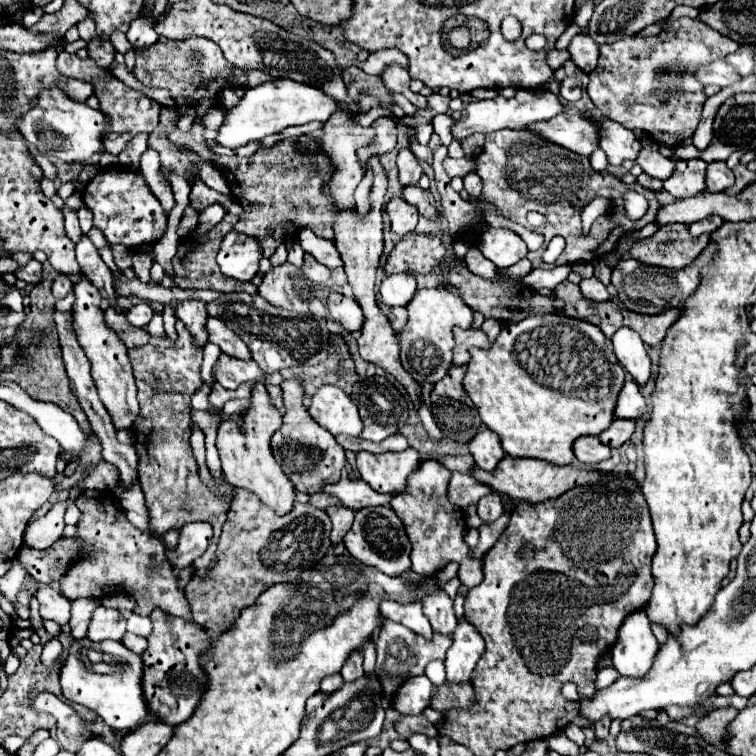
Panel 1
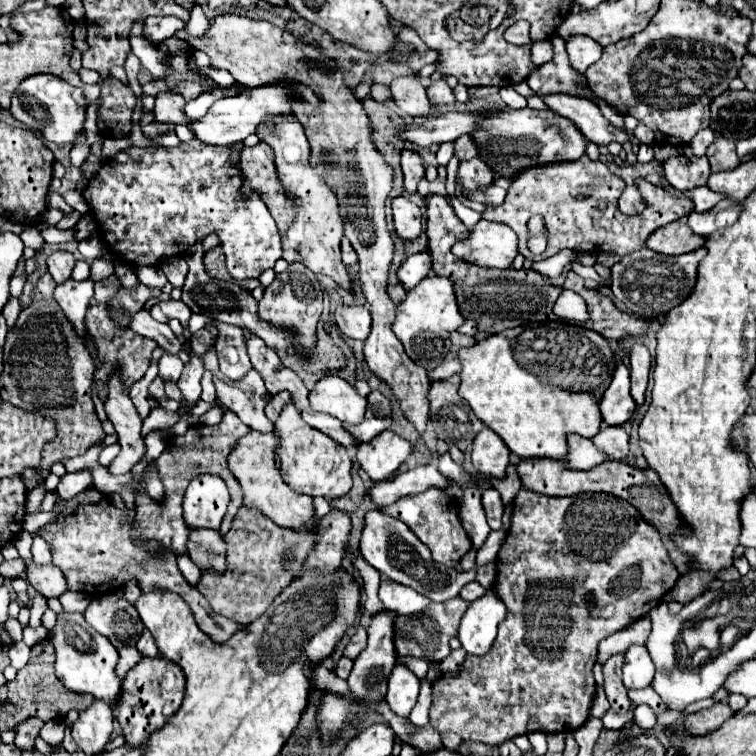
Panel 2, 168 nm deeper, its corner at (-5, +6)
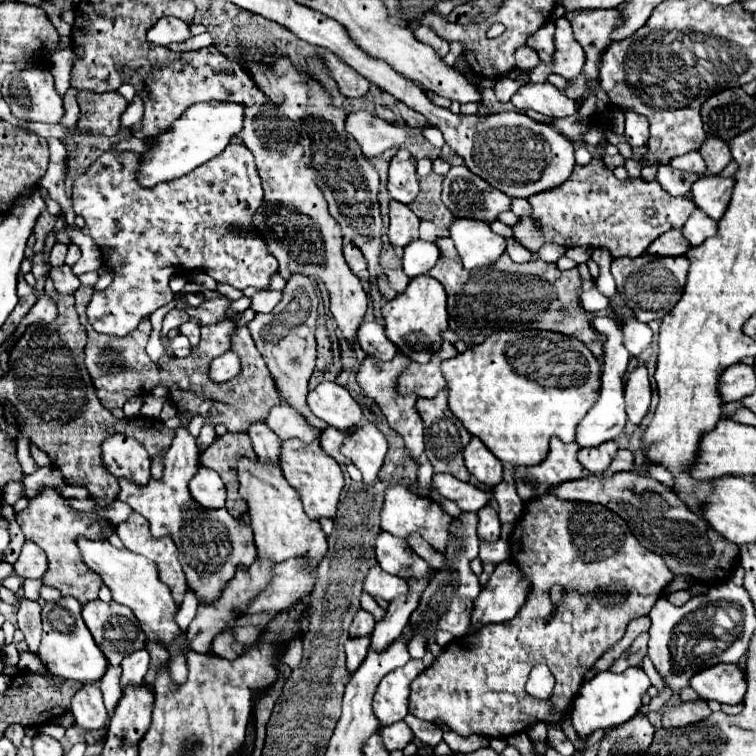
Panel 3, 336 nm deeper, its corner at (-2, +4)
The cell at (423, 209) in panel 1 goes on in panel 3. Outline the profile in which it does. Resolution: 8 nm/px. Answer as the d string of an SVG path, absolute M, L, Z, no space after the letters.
M439 237L435 245L439 247L441 255L429 275L443 283L449 297L449 327L455 329L465 343L481 343L497 329L517 331L519 325L529 329L557 331L583 343L599 339L599 333L591 325L589 313L583 309L579 299L581 281L577 279L577 267L559 271L555 265L541 259L517 265L507 253L503 253L491 267L481 271L463 271L459 255L455 255L455 247L449 237Z

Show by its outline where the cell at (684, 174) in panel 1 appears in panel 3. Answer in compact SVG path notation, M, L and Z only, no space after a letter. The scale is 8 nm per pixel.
M659 165L659 173L657 173L657 181L661 183L661 187L677 197L677 195L687 195L691 191L691 185L699 179L697 173L687 173L681 169L675 169L671 165Z

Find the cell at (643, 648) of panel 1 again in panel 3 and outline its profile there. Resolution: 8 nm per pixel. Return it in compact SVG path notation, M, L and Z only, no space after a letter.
M629 667L623 673L597 673L593 679L583 683L583 691L579 691L579 699L575 701L571 721L577 729L577 735L585 739L595 729L615 727L629 721L641 707L641 697L649 689L649 677L641 667Z

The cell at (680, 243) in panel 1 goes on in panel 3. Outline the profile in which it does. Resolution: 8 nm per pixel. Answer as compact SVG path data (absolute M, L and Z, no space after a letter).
M675 229L675 231L667 231L667 235L661 235L659 239L655 239L655 243L651 243L651 247L647 247L647 253L661 255L661 257L679 257L679 255L685 255L689 249L691 249L691 245L683 237L681 229Z

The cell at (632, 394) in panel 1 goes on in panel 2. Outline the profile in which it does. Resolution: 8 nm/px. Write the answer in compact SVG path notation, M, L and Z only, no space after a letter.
M618 361L612 383L600 401L602 421L606 421L606 425L624 425L634 411L636 403L630 395L630 371L622 361Z

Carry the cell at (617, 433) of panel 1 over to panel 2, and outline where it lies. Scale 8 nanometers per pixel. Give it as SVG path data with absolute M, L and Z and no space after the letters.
M602 425L600 433L596 437L592 437L592 441L610 459L622 461L628 455L628 435L626 435L626 431L622 427Z

